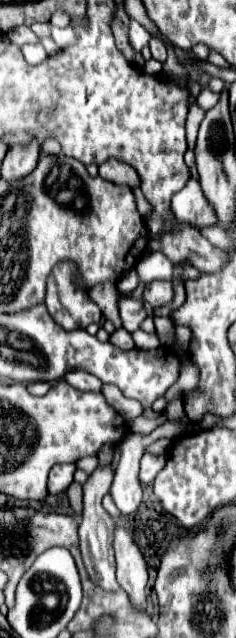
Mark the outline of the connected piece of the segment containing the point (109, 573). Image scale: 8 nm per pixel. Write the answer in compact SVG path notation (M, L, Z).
M97 466L93 474L89 474L87 482L83 484L83 518L79 524L79 538L81 538L81 554L83 554L83 564L91 576L91 580L105 588L105 590L119 590L119 584L115 580L115 556L113 556L113 530L115 524L111 516L105 512L101 506L103 496L109 492L113 482L113 470L111 466Z

